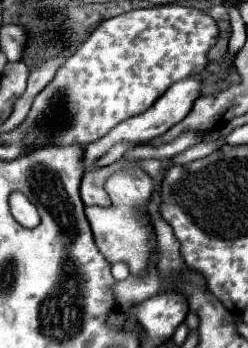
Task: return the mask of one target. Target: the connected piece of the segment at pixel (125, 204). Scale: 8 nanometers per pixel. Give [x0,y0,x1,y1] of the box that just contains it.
[84,167,154,275]

